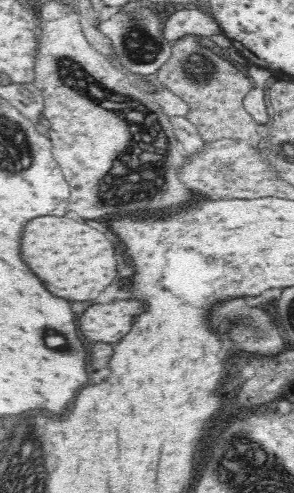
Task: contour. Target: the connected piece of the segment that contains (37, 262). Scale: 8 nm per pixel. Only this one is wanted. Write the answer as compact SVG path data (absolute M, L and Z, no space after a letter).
M43 216L27 222L21 236L21 252L25 264L43 280L53 296L63 296L71 302L97 298L117 276L115 244L99 230L71 218Z

